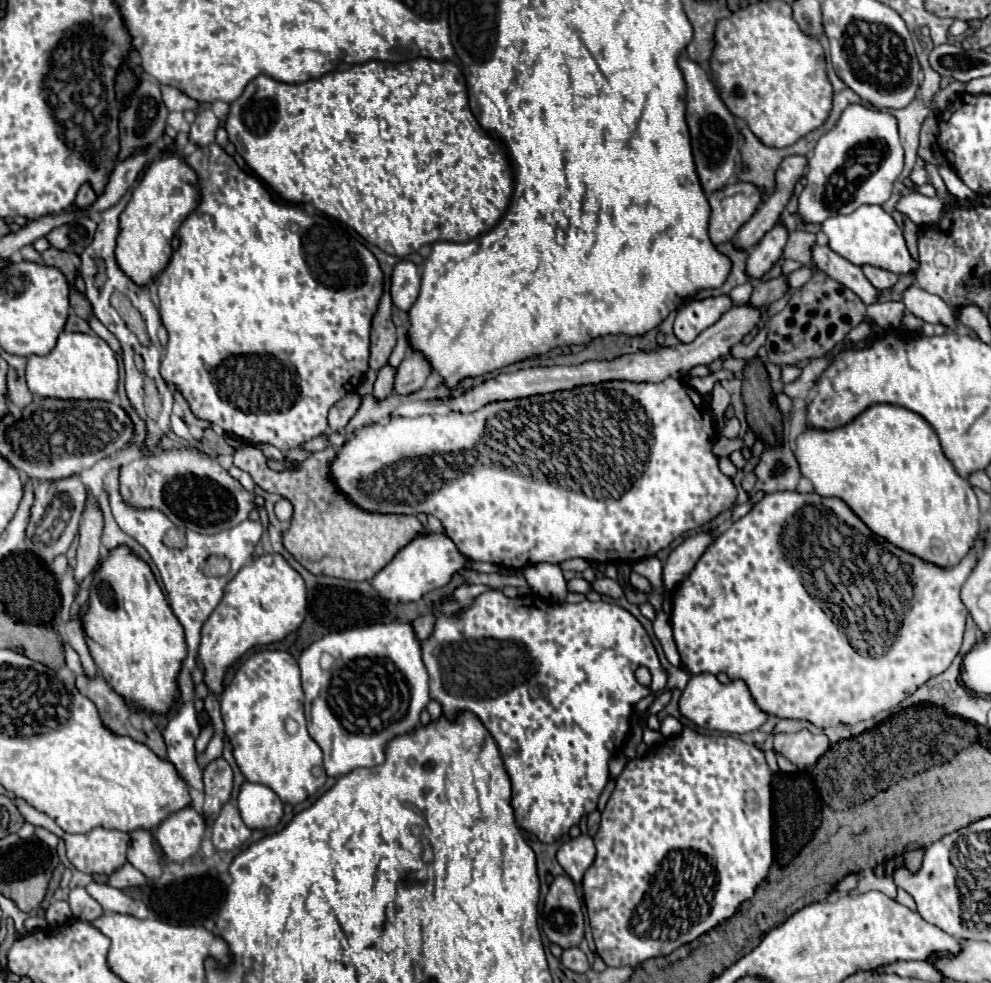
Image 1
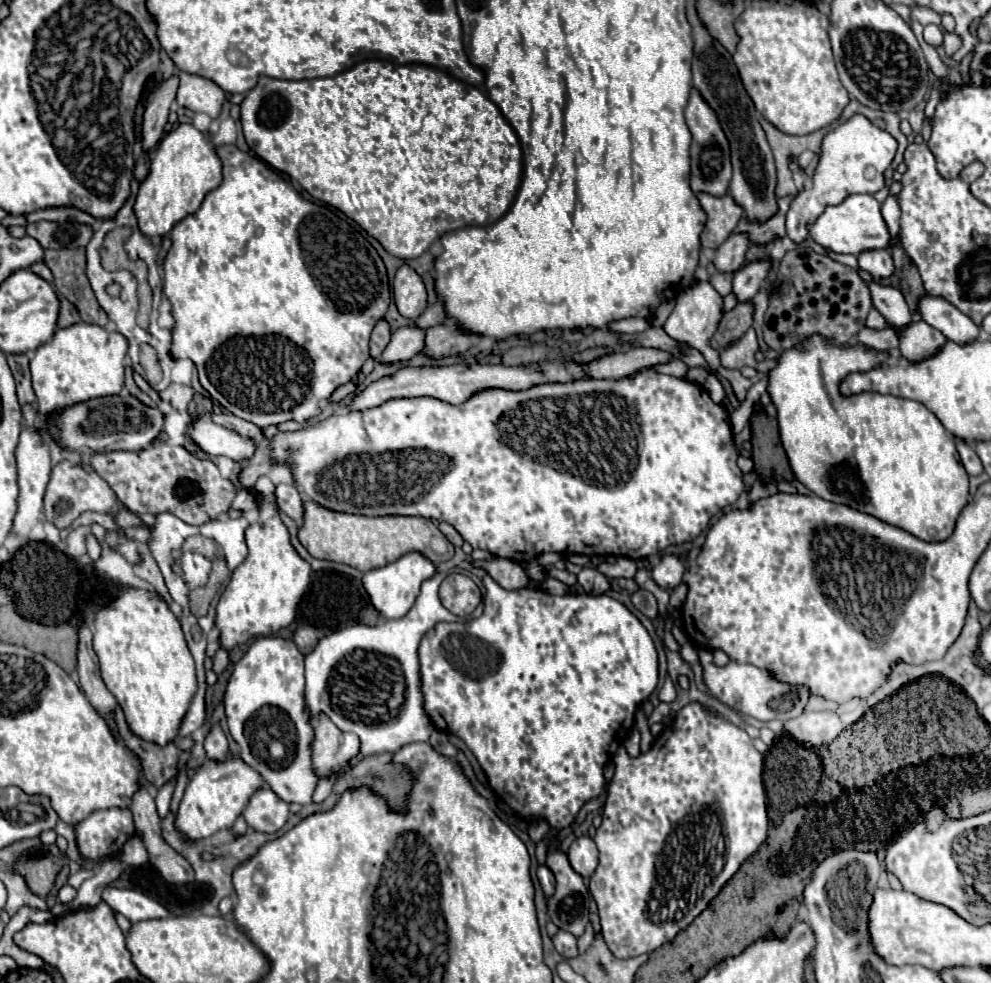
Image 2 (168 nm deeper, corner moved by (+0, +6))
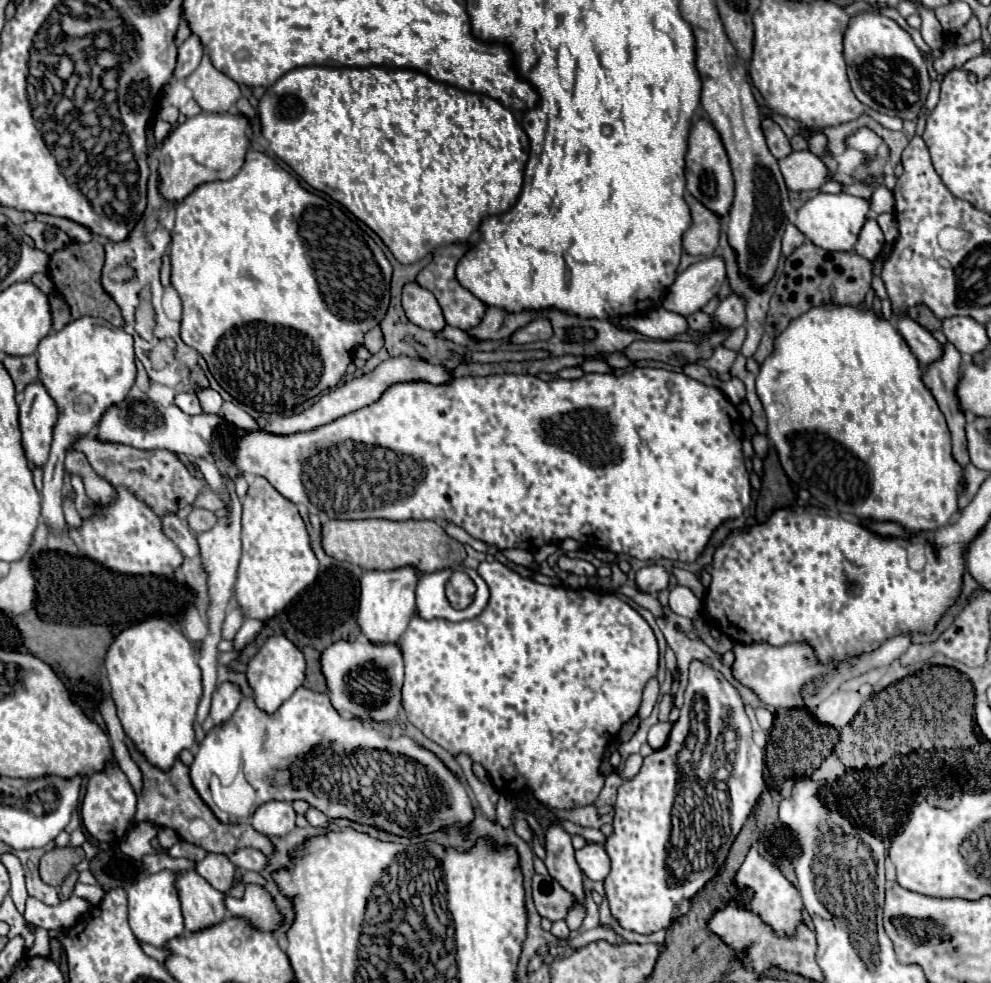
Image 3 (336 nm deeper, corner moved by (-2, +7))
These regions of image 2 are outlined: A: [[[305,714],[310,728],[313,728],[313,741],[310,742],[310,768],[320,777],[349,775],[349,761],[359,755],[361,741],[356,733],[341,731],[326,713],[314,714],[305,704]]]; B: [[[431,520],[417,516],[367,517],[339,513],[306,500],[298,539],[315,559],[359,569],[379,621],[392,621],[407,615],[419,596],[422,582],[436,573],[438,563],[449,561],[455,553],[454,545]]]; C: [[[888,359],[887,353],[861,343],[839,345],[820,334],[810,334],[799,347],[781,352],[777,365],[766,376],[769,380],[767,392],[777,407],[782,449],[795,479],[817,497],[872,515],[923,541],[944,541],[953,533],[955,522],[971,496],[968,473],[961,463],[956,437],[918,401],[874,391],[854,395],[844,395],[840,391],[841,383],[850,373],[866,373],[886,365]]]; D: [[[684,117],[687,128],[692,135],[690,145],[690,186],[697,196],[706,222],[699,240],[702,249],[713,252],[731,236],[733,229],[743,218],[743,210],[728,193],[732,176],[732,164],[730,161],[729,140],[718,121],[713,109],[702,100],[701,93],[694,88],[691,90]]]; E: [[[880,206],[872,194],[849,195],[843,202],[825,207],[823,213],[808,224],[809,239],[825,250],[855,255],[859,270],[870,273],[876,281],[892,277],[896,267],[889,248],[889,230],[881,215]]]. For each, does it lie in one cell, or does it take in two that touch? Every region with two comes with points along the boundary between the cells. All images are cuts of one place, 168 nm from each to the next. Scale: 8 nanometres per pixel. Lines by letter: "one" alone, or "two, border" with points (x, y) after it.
A: one
B: two, border (436, 565), (420, 552), (411, 551), (406, 552), (392, 562), (371, 568), (362, 574)
C: one
D: two, border (727, 191), (723, 196), (712, 196), (707, 192), (701, 191), (696, 194)
E: two, border (888, 248), (869, 248), (862, 250), (856, 256)

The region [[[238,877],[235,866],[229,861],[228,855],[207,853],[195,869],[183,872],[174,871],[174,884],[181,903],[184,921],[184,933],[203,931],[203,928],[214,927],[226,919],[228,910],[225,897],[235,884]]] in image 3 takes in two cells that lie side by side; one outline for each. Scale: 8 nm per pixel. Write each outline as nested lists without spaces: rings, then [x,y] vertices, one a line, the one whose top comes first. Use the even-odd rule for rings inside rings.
[[[207,853],[202,862],[195,866],[200,876],[203,876],[215,890],[228,895],[235,884],[238,873],[235,866],[229,861],[228,855]]]
[[[197,870],[174,871],[174,884],[181,903],[184,933],[203,931],[226,919],[226,895],[215,890]]]

